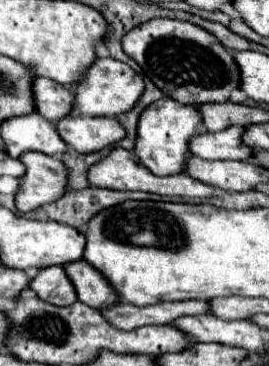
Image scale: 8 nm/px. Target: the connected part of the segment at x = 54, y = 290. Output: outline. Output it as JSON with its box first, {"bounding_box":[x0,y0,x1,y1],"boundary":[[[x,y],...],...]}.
{"bounding_box":[29,267,77,305],"boundary":[[[43,267],[35,279],[31,279],[29,289],[51,305],[71,305],[77,301],[77,293],[63,267]]]}

